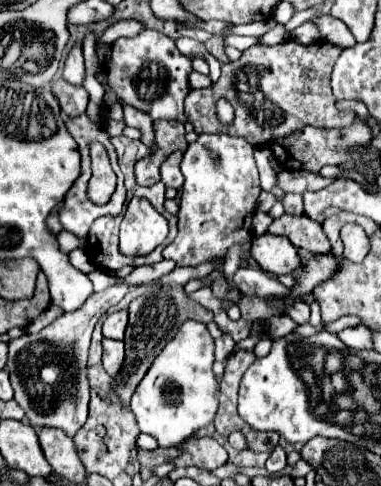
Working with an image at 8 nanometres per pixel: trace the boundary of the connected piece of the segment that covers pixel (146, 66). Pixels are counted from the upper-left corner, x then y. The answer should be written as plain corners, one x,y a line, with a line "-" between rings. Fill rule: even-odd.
143,27
139,35
131,39
117,39
111,45
111,63
103,65
107,75
107,87
115,91
121,105
131,105
147,115
153,121
173,119
185,123
183,99
191,91
187,75
193,71
189,57
181,55
175,47
175,41
167,35

